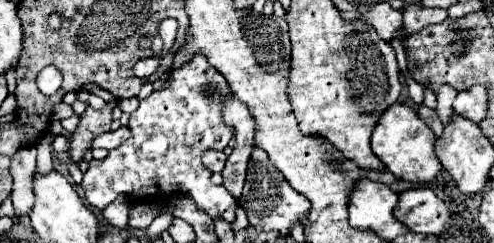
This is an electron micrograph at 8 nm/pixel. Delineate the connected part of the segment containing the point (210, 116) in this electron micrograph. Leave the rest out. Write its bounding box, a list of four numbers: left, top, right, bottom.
[82,57,238,223]

